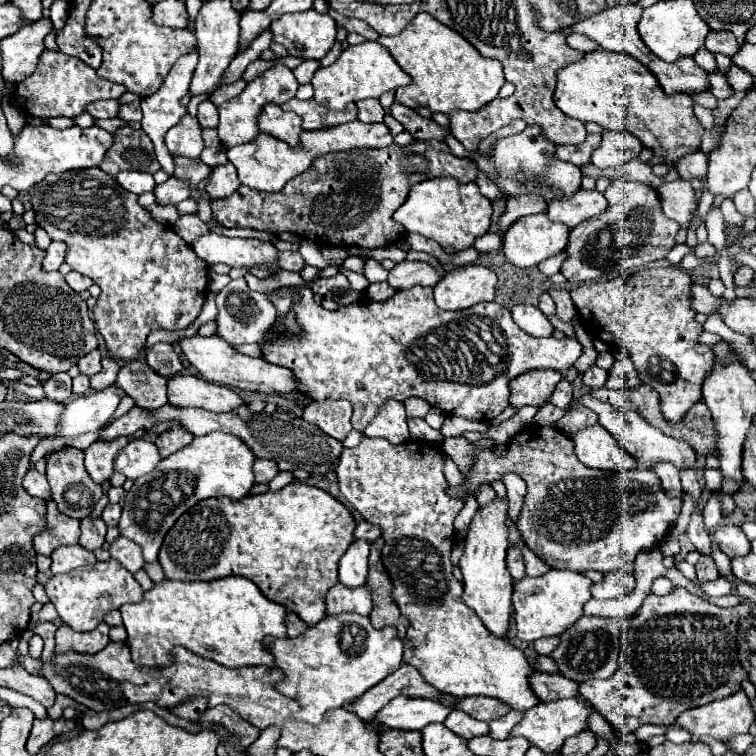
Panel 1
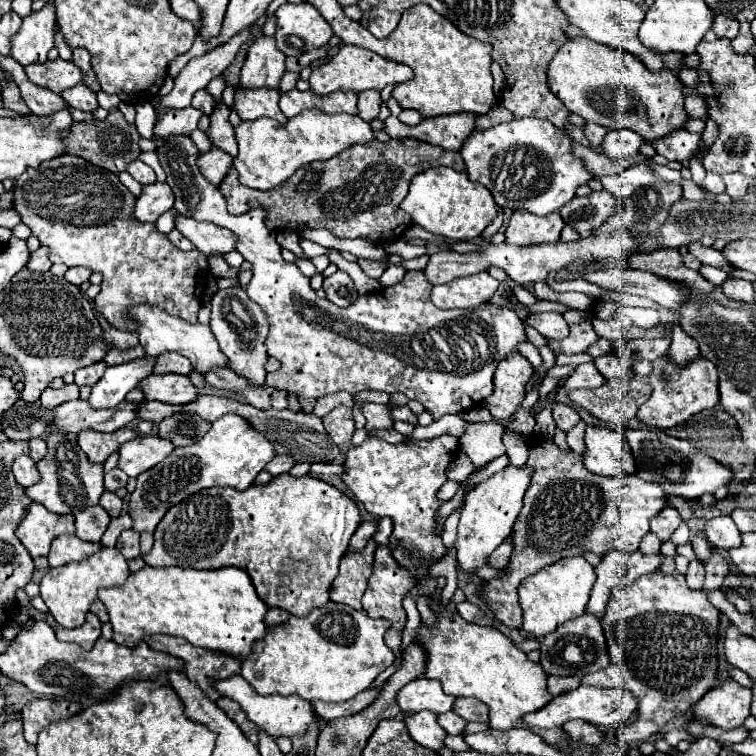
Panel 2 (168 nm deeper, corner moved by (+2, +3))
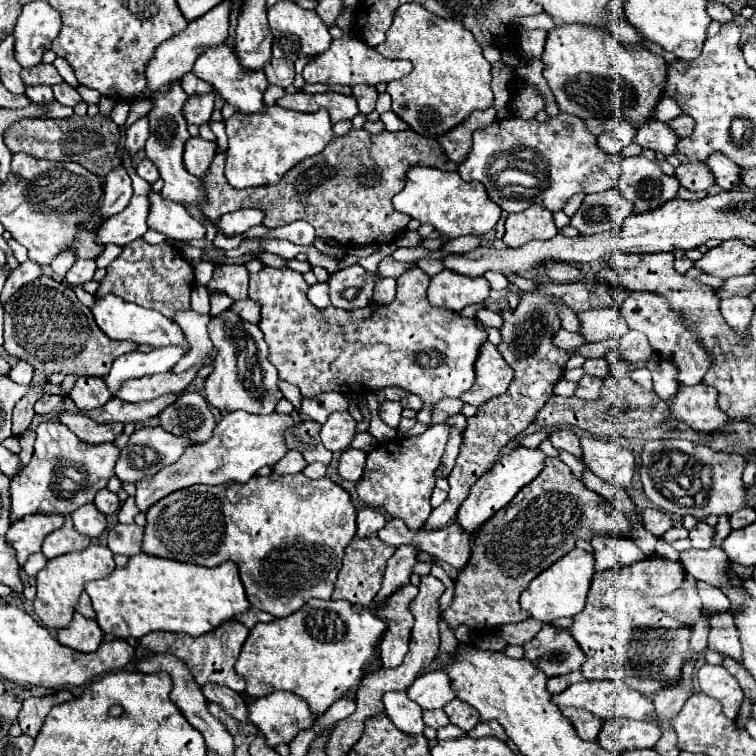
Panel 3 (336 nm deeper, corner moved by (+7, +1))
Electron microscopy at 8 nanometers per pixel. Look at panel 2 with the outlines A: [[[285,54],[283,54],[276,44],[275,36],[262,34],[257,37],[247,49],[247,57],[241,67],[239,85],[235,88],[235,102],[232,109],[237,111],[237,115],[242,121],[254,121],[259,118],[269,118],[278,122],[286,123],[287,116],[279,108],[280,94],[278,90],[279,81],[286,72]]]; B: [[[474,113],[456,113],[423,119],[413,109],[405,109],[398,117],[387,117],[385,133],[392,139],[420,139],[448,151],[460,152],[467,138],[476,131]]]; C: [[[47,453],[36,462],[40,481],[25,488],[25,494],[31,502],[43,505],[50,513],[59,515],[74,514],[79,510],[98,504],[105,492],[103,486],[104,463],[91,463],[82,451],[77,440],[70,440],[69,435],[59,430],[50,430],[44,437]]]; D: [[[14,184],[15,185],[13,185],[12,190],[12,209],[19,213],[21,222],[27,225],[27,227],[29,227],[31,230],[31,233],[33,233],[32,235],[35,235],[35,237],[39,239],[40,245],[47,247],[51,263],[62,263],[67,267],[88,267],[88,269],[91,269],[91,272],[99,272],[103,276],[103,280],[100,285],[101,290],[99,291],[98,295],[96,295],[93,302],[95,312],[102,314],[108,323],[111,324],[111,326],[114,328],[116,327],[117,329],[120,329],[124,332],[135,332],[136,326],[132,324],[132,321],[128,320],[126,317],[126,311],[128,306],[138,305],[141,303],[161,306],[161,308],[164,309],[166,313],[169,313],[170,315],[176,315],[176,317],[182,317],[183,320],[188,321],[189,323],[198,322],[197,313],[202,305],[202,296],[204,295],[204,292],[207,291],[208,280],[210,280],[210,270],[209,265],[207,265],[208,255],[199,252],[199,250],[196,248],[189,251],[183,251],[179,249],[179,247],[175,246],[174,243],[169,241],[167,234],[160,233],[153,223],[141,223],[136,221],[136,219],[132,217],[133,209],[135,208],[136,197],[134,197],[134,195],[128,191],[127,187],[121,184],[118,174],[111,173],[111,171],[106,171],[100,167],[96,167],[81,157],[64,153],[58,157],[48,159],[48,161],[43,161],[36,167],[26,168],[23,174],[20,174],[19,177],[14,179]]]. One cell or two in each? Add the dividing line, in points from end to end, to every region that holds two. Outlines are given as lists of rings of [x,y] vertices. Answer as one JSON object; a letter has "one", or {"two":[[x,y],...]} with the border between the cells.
{"A":{"two":[[238,86],[250,88],[272,87],[277,89]]},"B":{"two":[[398,117],[404,124],[409,125],[417,124],[423,120]]},"C":"one","D":"one"}

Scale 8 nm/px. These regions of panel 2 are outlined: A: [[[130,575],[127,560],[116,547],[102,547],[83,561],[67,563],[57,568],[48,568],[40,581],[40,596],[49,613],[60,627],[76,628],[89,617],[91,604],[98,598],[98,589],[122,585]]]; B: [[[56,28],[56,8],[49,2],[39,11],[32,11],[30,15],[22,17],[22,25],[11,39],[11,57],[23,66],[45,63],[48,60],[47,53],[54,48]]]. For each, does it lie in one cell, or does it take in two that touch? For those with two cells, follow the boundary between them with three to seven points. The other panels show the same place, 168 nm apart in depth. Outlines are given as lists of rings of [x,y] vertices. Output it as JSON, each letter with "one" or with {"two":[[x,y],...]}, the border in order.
{"A":"one","B":"one"}

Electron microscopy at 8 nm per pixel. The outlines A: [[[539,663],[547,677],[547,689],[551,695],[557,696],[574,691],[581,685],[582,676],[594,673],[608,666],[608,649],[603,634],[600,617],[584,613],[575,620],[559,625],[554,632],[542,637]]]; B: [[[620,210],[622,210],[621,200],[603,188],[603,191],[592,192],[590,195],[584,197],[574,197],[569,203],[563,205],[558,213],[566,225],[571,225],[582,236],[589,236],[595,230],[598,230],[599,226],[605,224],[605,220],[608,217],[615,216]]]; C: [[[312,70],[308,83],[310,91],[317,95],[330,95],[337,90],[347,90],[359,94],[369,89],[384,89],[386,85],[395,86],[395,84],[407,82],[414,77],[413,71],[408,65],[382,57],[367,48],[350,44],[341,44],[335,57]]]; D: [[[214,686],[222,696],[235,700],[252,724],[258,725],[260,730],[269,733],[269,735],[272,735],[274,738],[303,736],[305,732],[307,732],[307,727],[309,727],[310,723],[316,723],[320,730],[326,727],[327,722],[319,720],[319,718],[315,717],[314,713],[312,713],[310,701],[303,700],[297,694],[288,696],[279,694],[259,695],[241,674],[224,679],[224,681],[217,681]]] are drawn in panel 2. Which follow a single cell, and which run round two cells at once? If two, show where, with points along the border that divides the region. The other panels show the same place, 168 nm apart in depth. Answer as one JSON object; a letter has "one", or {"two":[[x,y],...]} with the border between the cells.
{"A":{"two":[[548,676],[576,674],[581,677]]},"B":"one","C":"one","D":"one"}

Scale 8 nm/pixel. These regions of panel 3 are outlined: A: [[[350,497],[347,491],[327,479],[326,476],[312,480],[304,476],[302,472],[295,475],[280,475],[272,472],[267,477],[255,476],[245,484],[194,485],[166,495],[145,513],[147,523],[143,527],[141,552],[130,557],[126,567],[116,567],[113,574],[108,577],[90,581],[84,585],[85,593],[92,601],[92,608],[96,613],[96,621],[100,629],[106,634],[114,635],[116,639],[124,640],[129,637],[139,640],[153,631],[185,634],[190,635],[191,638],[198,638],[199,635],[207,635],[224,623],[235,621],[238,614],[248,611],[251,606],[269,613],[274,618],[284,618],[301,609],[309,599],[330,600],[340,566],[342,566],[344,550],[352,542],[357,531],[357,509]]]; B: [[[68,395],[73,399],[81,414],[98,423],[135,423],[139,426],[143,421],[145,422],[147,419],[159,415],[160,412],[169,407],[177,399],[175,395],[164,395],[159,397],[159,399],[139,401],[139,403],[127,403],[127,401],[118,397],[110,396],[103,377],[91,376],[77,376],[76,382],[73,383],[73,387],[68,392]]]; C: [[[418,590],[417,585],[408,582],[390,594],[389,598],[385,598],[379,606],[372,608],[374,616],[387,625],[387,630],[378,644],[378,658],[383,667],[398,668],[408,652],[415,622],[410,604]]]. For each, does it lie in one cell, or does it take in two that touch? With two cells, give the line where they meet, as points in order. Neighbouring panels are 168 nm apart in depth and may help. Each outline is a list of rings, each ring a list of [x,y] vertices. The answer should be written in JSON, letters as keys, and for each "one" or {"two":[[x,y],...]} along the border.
{"A":{"two":[[141,552],[208,567],[230,560],[238,569],[238,575],[250,606]]},"B":{"two":[[111,398],[96,408],[80,411]]},"C":"one"}

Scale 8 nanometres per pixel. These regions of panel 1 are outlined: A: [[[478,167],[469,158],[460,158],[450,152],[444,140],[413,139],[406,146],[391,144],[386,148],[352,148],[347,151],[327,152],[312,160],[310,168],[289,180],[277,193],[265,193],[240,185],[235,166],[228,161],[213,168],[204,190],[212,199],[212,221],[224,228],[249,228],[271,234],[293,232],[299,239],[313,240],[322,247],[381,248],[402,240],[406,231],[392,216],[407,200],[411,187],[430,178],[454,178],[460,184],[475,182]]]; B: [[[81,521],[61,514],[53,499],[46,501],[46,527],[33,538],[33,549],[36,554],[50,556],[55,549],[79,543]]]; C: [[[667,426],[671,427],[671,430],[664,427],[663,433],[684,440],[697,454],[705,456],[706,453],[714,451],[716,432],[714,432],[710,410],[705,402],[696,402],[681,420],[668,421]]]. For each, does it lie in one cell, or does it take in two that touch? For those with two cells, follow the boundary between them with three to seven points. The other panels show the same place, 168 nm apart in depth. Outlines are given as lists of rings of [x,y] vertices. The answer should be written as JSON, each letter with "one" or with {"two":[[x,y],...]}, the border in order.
{"A":{"two":[[240,185],[232,194],[212,201]]},"B":"one","C":"one"}

